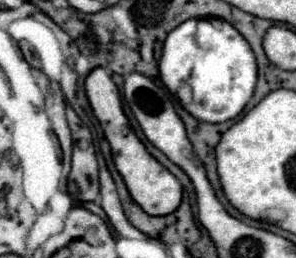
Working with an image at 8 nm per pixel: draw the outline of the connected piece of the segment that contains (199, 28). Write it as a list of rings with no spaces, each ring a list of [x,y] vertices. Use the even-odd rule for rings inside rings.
[[[217,17],[189,19],[175,27],[163,45],[159,75],[169,91],[177,93],[183,83],[191,87],[191,103],[185,109],[207,123],[235,119],[255,93],[257,61],[245,37],[227,21]]]

